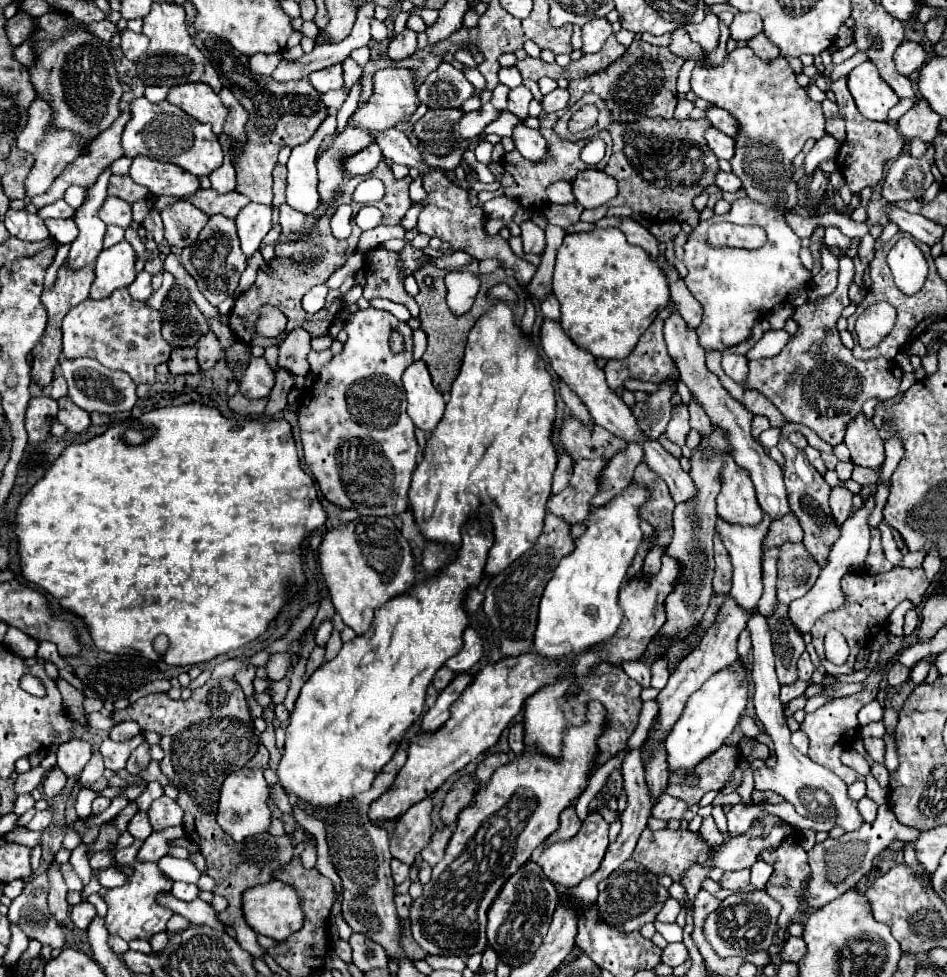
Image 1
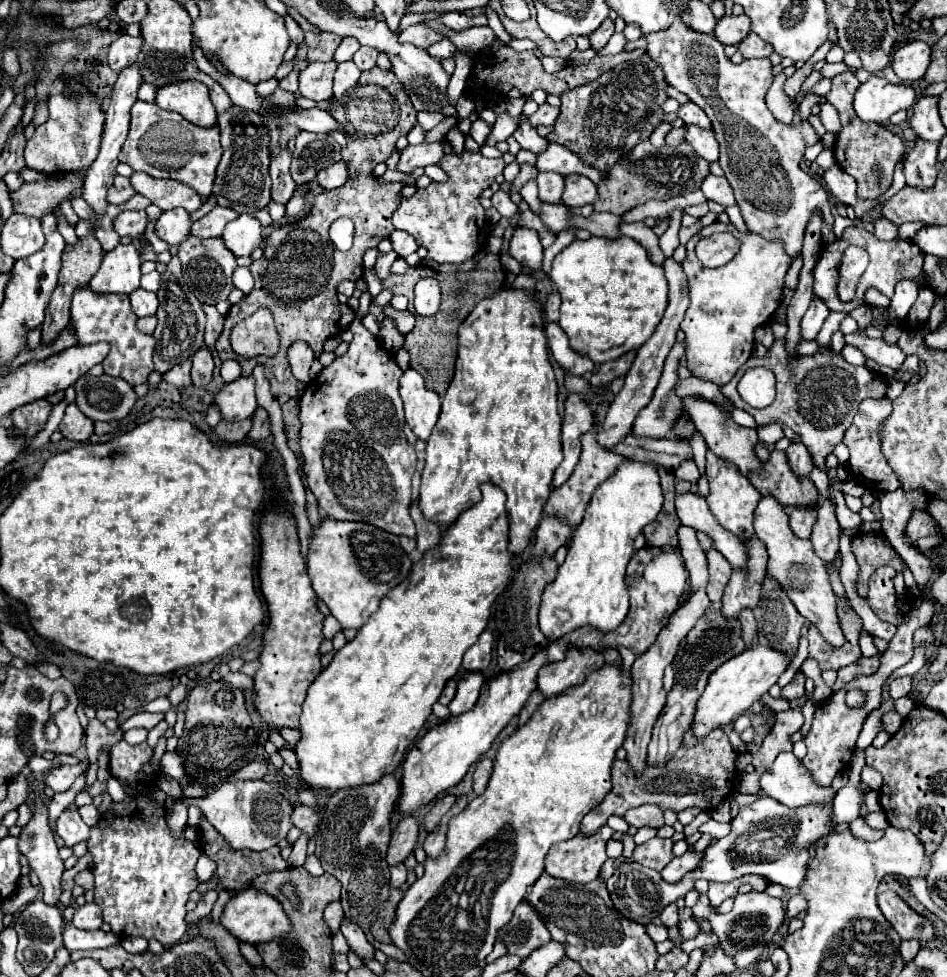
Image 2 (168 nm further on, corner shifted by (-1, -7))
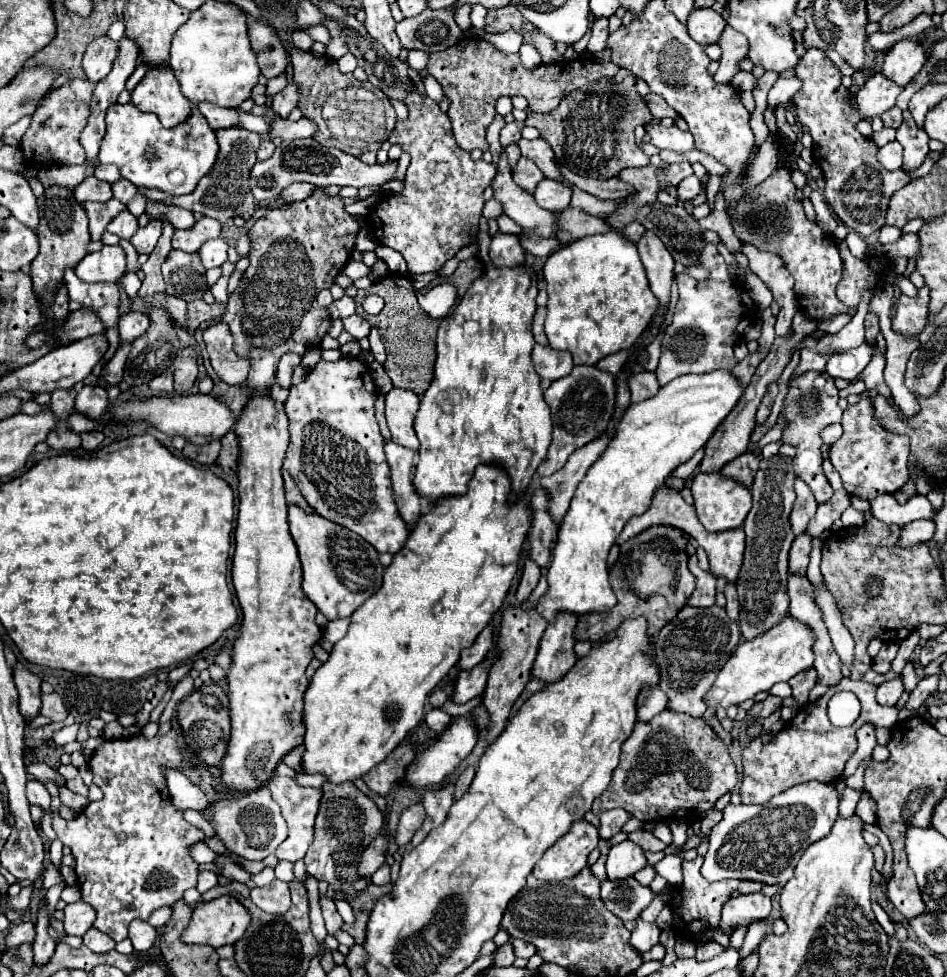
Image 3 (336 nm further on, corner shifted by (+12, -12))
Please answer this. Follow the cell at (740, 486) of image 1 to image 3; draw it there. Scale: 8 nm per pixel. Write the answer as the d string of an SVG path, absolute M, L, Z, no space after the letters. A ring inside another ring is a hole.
M698 472L692 478L692 496L694 496L694 508L698 514L698 520L708 532L724 532L724 530L736 530L744 524L744 518L748 516L752 508L752 494L744 486L738 486L738 482L728 480L718 472L704 474Z

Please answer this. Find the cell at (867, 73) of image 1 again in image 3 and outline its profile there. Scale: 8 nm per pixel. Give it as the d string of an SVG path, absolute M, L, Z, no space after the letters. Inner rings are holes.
M876 72L856 92L856 110L860 112L862 118L882 116L886 110L890 110L896 104L900 92L902 92L900 86L894 86L894 82Z

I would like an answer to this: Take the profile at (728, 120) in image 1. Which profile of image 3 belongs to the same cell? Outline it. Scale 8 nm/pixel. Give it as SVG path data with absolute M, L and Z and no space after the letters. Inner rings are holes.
M648 94L646 96L646 104L650 106L652 116L656 118L672 118L674 122L680 118L676 110L670 110L670 106L666 106L666 102L662 102L662 98L658 98L656 94Z

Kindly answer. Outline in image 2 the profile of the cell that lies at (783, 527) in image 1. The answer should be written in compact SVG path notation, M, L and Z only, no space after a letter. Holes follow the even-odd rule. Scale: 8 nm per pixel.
M817 507L815 509L793 509L791 511L791 525L793 525L793 533L799 539L809 539L811 529L815 525L817 519Z

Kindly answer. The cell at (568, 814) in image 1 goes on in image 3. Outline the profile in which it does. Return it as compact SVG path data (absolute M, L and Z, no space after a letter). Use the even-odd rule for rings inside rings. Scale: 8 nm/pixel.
M664 710L652 722L638 722L632 736L622 744L620 764L608 788L594 800L592 814L600 816L612 808L624 808L642 822L668 818L694 822L722 794L732 792L736 782L736 768L728 748L716 732L702 718Z

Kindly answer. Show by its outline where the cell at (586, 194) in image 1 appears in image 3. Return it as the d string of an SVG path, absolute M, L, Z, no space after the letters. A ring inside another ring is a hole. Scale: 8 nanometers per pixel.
M544 178L544 182L538 184L538 190L534 190L534 198L542 208L550 212L562 212L564 208L570 206L572 188L564 182Z

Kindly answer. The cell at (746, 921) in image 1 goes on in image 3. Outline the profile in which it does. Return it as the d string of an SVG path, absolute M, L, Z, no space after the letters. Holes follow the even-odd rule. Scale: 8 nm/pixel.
M756 892L756 894L744 894L738 898L730 898L722 908L722 920L720 926L724 932L732 934L740 926L746 926L754 920L768 918L772 910L770 898Z

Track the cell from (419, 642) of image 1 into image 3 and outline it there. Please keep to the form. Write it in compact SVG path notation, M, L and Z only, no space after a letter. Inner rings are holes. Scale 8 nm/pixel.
M478 466L474 478L468 484L468 492L464 496L452 496L446 498L442 502L438 502L428 514L424 514L418 522L418 526L414 526L414 530L410 532L410 538L406 540L406 546L394 556L392 564L386 568L384 574L384 582L382 588L370 596L350 618L350 628L348 634L338 640L330 652L330 658L314 672L310 686L304 694L304 716L302 722L306 726L306 734L304 734L304 754L302 754L302 768L306 774L322 774L328 778L328 782L332 784L344 784L344 782L354 782L358 778L362 778L366 772L374 770L404 738L406 734L416 728L416 724L422 720L424 714L424 704L428 694L438 686L438 682L442 682L446 678L446 674L456 666L460 652L464 648L470 648L476 640L476 636L482 632L482 628L490 622L492 614L502 606L506 592L512 584L512 578L518 570L518 558L520 558L520 550L522 550L522 542L524 536L530 528L530 512L526 506L524 496L518 498L518 502L514 502L512 506L508 506L508 494L510 494L510 480L506 478L506 472L502 472L498 466Z

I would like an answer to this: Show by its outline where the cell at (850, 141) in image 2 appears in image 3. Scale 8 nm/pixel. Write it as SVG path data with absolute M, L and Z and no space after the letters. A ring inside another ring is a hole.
M808 48L806 56L796 66L796 76L804 82L802 90L794 96L796 118L810 130L814 138L814 160L822 168L826 188L824 198L834 214L860 236L870 236L884 226L884 214L890 196L910 182L904 170L888 172L878 160L878 146L856 130L856 108L848 98L848 90L842 86L842 74L818 48Z

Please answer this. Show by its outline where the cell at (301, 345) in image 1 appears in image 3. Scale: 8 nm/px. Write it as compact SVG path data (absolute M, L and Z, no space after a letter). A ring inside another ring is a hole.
M284 354L278 362L278 382L284 386L284 388L290 388L290 378L292 378L292 372L294 368L300 364L300 356L298 354Z

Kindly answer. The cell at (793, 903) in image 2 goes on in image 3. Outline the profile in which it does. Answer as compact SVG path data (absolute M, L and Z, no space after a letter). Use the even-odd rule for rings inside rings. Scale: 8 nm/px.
M768 918L750 924L746 938L744 938L744 944L740 948L740 958L746 958L748 954L752 954L758 948L758 944L764 940L764 936L770 932L770 928L772 928L772 922Z

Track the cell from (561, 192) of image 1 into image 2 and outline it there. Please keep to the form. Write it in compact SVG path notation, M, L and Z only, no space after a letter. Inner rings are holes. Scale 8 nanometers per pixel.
M539 173L539 199L545 203L561 203L563 193L563 177L559 173Z

